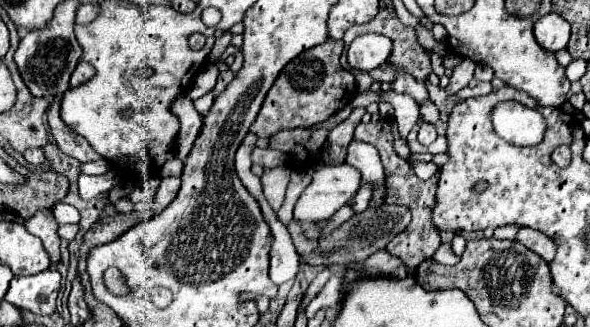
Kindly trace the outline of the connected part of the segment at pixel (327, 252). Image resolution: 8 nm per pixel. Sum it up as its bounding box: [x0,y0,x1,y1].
[289,205,411,265]

